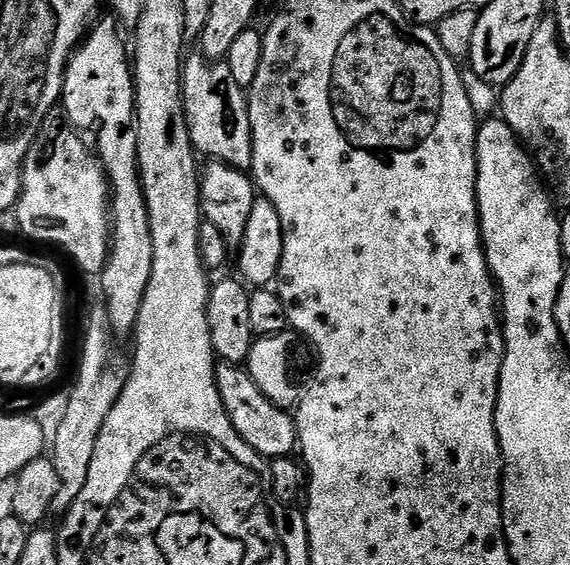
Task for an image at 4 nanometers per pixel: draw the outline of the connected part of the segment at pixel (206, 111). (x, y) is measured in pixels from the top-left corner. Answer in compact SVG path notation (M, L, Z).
M190 52L181 70L181 95L185 103L185 122L189 138L198 154L242 171L253 164L253 136L249 118L249 98L246 90L235 83L227 63L211 63L200 52Z

